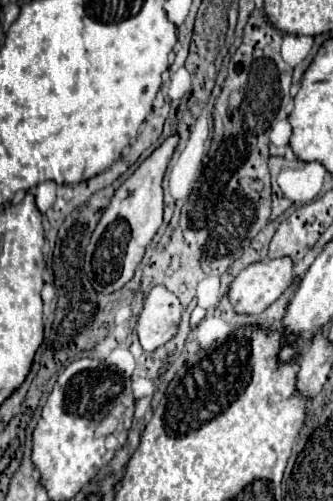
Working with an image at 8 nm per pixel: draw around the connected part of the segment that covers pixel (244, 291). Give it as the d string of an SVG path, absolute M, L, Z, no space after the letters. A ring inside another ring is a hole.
M289 257L267 259L243 269L229 287L235 313L257 315L265 311L293 283L295 267Z

